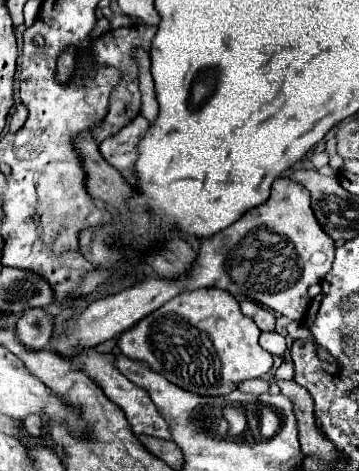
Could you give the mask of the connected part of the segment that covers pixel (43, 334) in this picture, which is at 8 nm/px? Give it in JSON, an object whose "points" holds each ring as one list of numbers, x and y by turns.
{"points":[[30,308,20,316,16,334,18,340,30,350,44,350,52,342,54,318,46,312,46,308]]}

